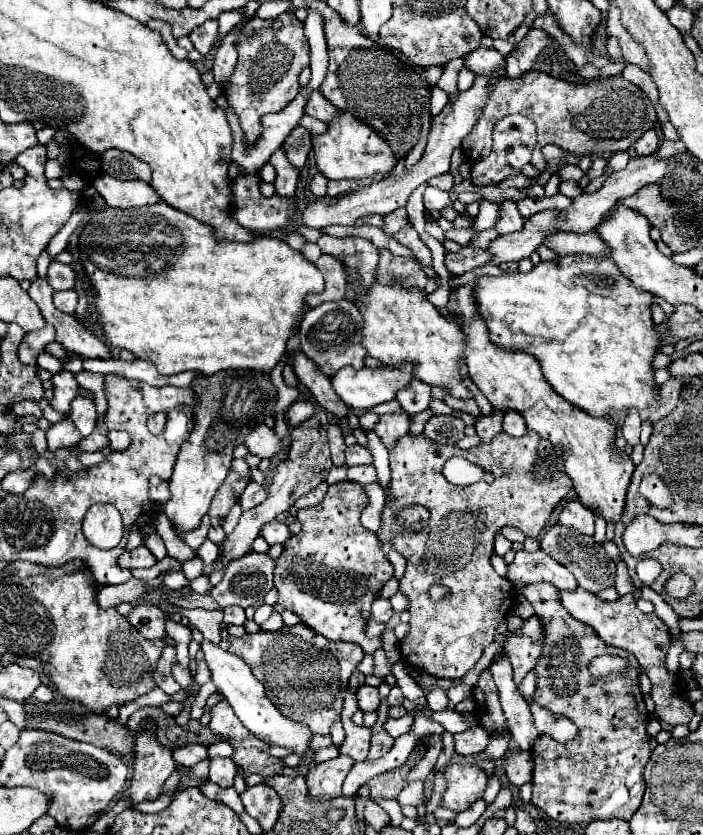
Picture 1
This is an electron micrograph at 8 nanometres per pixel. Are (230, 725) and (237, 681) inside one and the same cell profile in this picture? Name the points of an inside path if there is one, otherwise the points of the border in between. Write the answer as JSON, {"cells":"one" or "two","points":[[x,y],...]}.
{"cells":"two","points":[[222,698],[231,704],[235,715],[243,724],[243,727],[251,731],[257,739],[270,743],[270,746]]}

